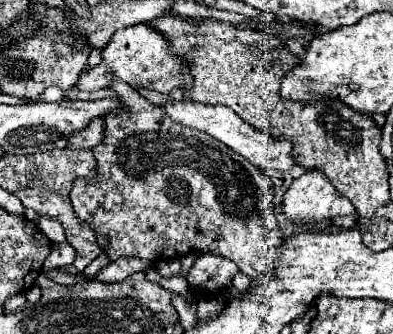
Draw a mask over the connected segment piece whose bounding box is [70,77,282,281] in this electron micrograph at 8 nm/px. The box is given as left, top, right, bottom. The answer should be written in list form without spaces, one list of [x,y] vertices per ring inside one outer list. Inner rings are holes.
[[[112,77],[108,89],[116,93],[114,97],[118,97],[124,111],[108,113],[104,117],[104,141],[92,149],[98,161],[98,179],[94,183],[76,181],[70,193],[76,217],[94,233],[106,237],[108,243],[102,251],[108,259],[138,257],[160,263],[160,259],[182,259],[188,253],[214,253],[234,261],[252,281],[262,281],[270,271],[270,263],[278,259],[282,247],[270,179],[256,165],[208,133],[198,133],[196,129],[170,121],[162,107],[150,103],[118,77]]]

